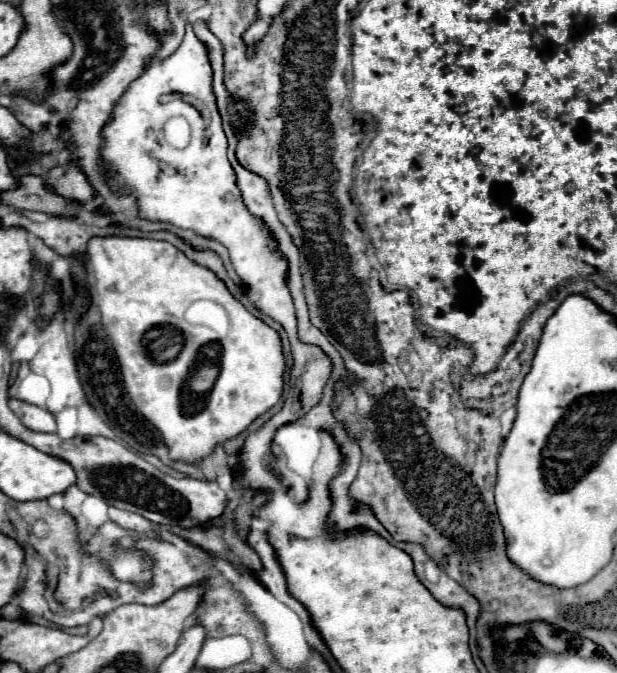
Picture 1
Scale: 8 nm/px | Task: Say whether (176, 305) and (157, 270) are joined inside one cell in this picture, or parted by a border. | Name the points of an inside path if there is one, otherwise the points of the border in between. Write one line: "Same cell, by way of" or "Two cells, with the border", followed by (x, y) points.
Same cell, by way of (161, 289)

